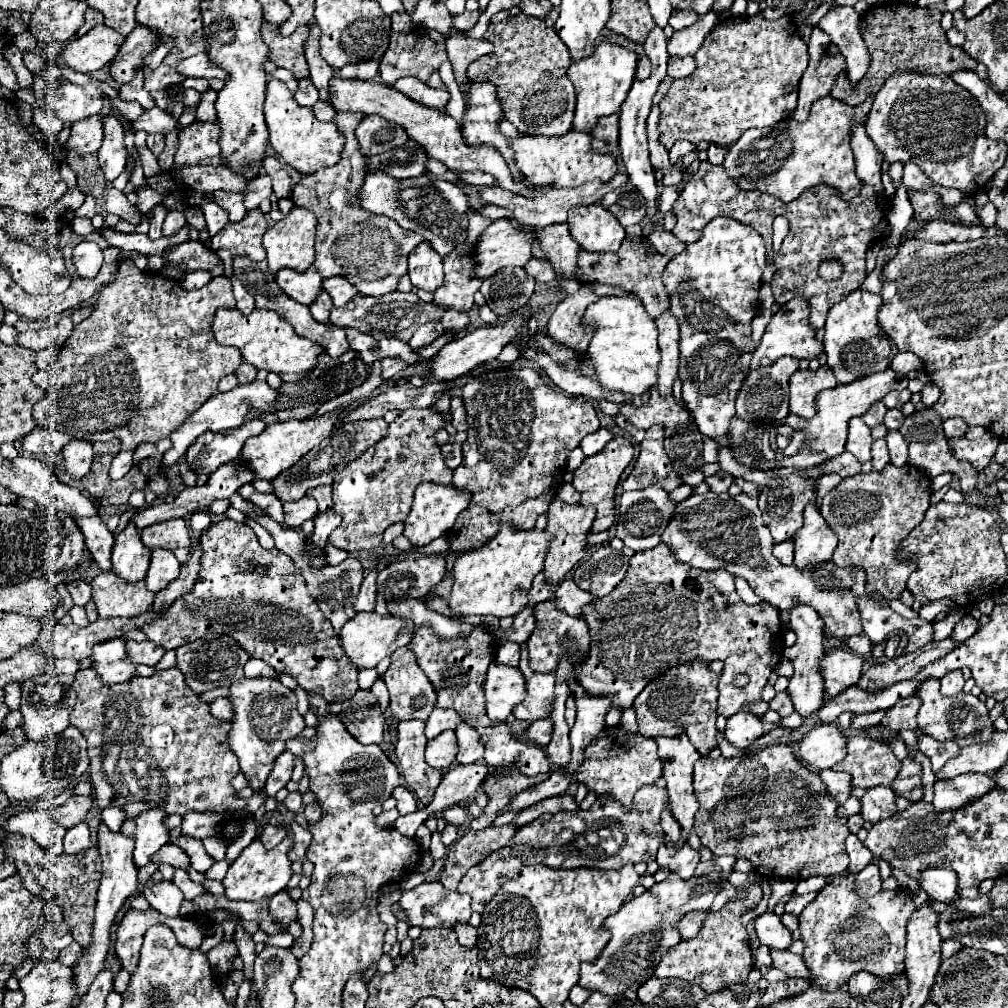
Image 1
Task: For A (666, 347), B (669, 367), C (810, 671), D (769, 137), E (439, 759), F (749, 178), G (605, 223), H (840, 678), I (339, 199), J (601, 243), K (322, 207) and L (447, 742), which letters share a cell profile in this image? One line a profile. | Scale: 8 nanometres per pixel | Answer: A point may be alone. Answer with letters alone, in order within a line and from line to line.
A B
C
D F
E L
G J
H
I K

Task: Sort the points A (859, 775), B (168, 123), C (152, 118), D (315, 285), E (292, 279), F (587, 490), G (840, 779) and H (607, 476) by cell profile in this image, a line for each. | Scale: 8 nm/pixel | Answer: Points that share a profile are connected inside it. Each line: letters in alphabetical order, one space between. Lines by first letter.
A
B C
D E
F H
G

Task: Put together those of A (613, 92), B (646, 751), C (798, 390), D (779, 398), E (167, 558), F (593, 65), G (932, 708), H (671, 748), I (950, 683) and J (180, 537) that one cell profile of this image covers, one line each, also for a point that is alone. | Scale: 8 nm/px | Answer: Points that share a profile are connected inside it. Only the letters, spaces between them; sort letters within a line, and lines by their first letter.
A F
B
C
D
E
G
H
I
J

